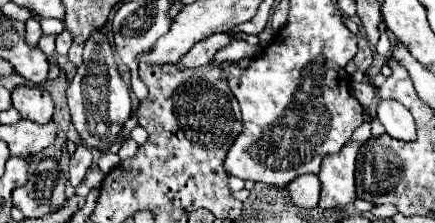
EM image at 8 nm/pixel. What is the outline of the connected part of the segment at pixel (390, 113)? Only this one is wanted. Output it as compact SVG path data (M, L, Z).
M381 100L377 108L377 118L385 126L385 132L397 140L411 142L417 138L415 134L415 122L411 112L395 100Z

